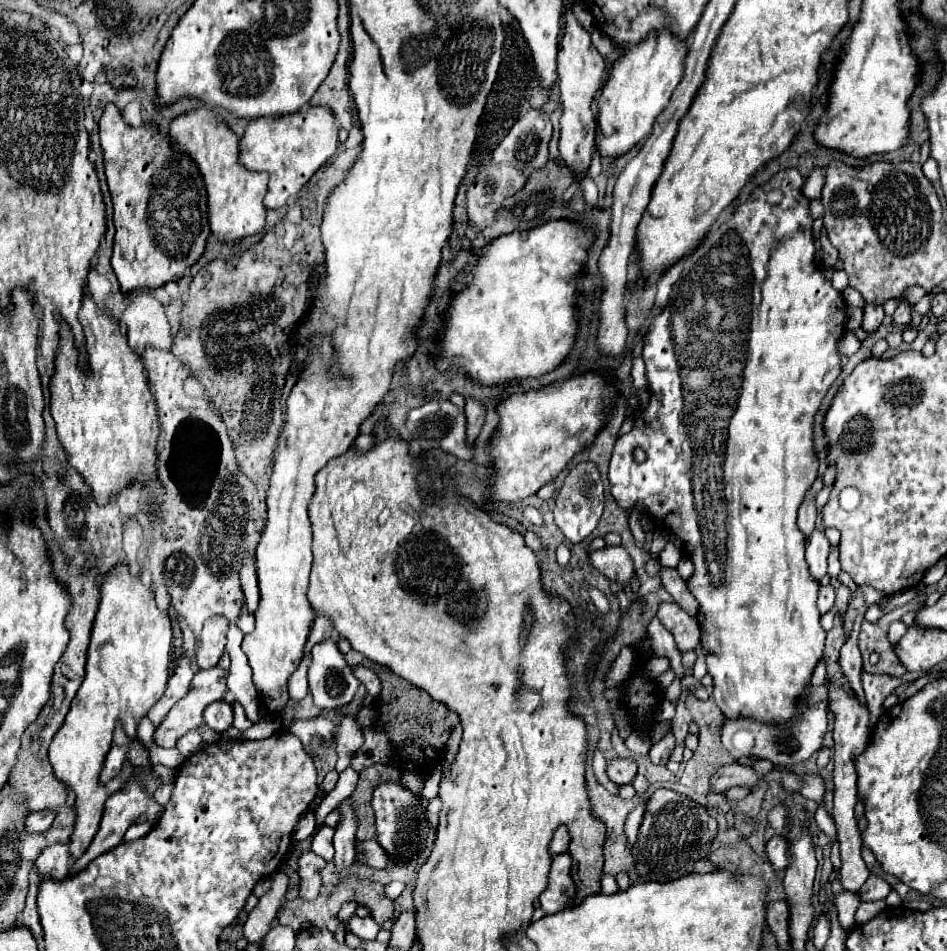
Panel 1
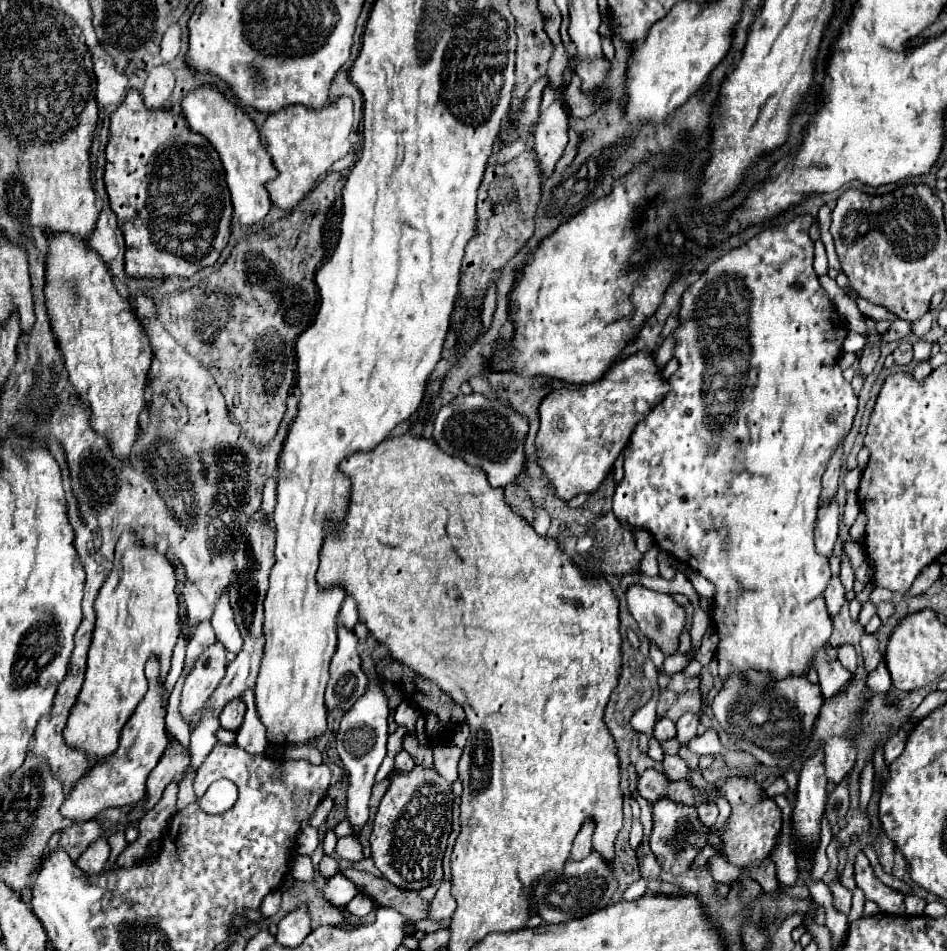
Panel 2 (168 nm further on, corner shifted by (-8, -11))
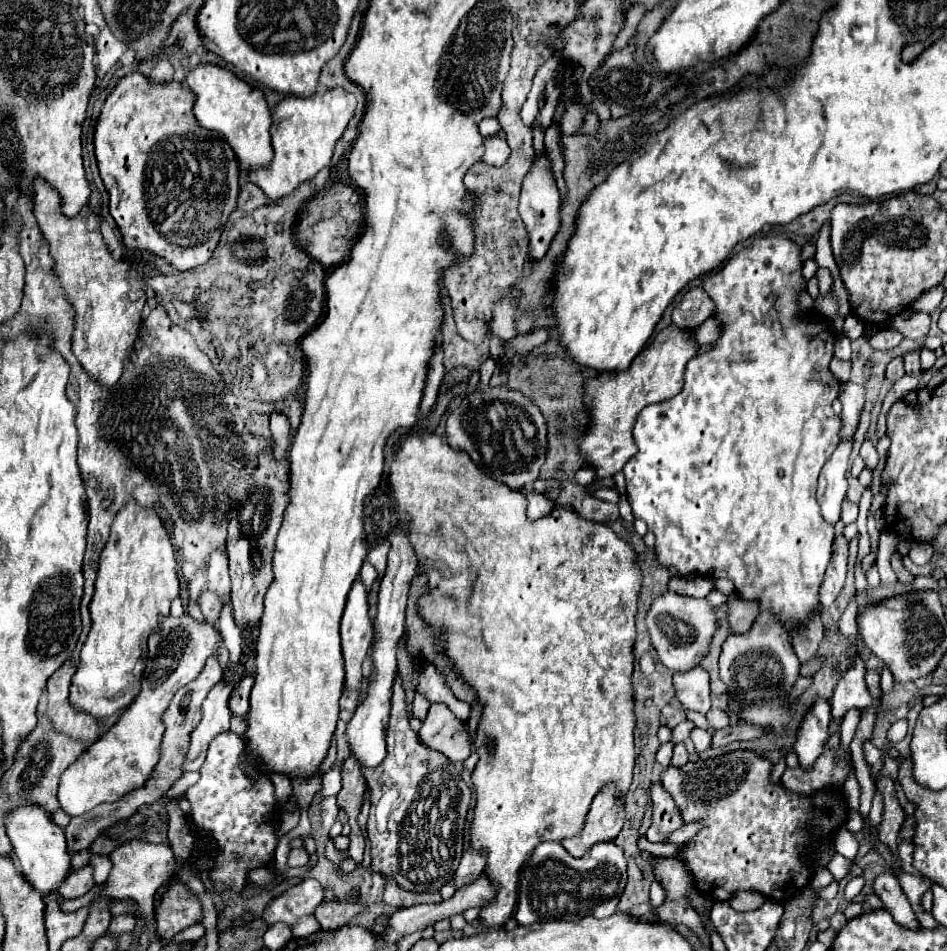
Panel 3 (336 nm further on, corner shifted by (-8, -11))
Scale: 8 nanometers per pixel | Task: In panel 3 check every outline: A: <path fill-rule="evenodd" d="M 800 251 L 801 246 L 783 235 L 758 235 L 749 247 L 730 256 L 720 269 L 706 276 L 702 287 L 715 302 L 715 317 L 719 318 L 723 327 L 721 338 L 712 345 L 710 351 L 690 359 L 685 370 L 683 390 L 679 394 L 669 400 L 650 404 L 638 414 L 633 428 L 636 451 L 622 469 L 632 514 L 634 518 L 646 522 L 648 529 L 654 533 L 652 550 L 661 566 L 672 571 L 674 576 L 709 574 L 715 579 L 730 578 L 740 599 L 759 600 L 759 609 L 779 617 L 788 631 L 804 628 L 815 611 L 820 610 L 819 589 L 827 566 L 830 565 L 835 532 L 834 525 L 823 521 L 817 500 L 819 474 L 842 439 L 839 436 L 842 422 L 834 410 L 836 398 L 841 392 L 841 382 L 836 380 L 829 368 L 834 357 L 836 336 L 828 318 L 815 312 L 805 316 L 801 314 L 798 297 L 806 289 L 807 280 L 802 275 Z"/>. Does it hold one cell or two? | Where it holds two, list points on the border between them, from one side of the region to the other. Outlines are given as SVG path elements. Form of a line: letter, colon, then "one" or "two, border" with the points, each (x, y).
A: one

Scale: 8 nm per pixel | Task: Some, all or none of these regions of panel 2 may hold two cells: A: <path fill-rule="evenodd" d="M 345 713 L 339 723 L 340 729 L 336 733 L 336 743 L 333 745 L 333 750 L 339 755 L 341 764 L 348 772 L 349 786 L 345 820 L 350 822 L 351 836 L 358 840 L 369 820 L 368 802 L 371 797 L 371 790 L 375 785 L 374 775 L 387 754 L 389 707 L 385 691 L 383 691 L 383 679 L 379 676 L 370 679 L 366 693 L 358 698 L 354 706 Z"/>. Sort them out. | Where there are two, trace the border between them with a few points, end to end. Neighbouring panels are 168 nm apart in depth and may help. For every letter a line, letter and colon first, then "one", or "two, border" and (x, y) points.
A: one

